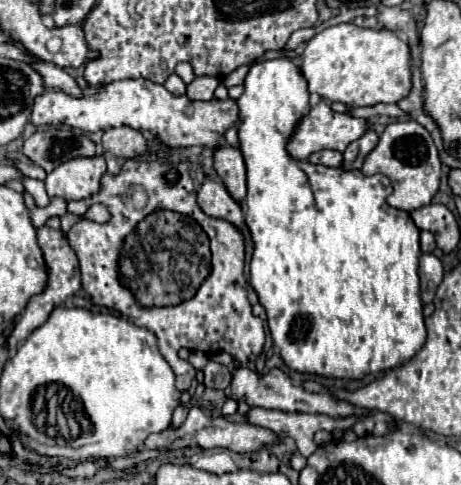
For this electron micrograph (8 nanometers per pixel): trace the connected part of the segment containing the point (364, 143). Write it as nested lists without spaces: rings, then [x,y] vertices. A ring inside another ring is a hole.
[[[369,130],[365,136],[361,136],[359,140],[351,142],[347,146],[347,150],[343,152],[343,168],[347,168],[347,170],[361,168],[365,158],[367,158],[367,154],[377,146],[377,140],[379,140],[377,132]]]

